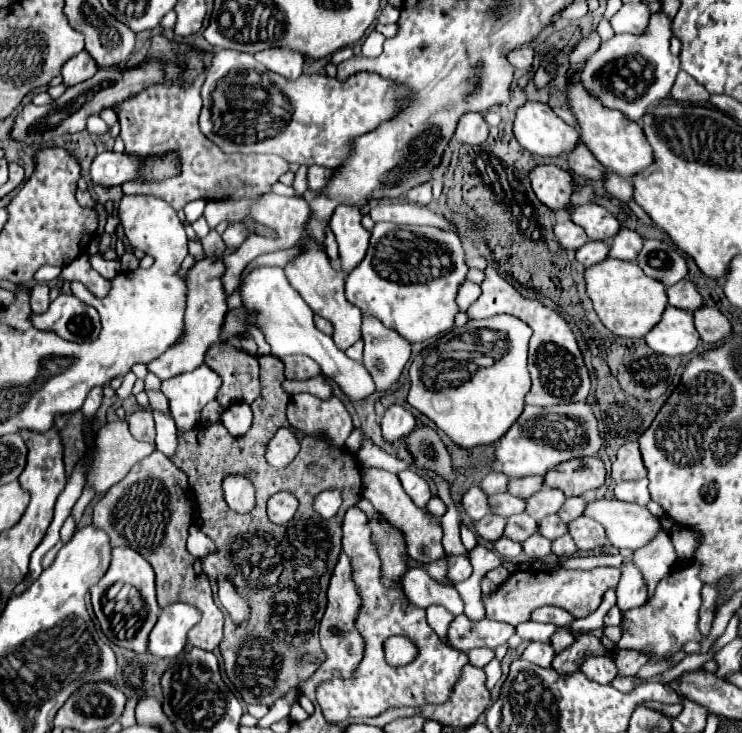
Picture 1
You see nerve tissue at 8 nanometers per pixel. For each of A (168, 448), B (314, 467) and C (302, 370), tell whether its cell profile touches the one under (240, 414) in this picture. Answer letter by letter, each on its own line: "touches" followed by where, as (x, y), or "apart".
A: apart
B: touches (230, 432)
C: apart

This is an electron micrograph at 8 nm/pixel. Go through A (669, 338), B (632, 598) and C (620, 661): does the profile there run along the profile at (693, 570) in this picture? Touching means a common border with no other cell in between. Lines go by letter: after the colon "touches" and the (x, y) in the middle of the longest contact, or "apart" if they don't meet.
A: apart
B: touches (635, 607)
C: touches (633, 650)

